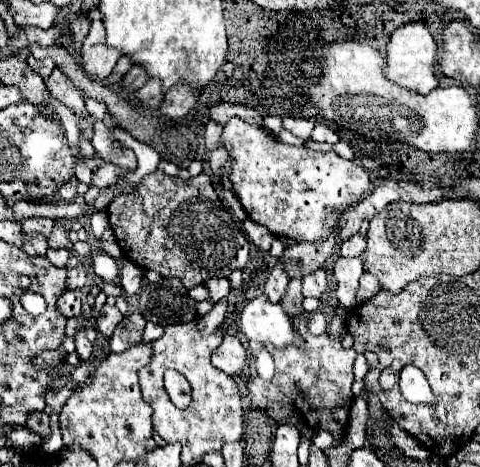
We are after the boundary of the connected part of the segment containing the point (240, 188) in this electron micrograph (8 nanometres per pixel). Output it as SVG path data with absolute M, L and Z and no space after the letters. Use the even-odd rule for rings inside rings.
M239 117L225 123L223 141L235 161L231 181L243 209L277 237L289 237L297 243L321 241L337 227L343 211L371 193L369 173L361 165L341 159L335 151L317 153L277 143L267 129L253 127Z

